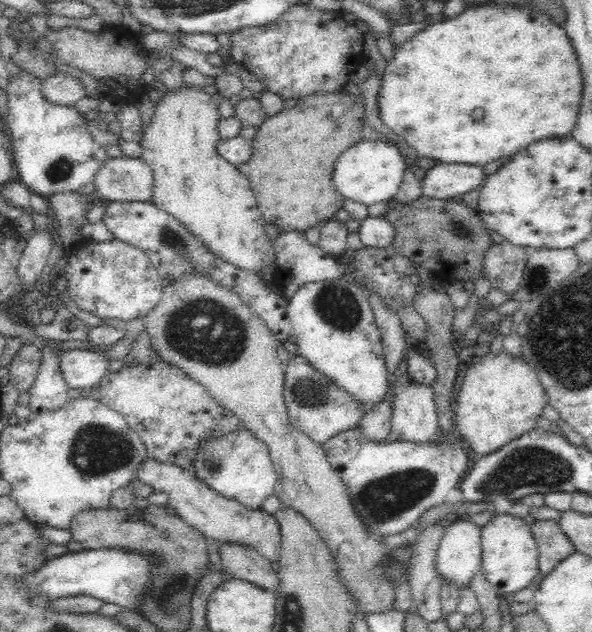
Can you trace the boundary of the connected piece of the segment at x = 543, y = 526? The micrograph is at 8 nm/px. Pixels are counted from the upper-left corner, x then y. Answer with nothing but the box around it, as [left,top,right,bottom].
[530,520,576,575]

